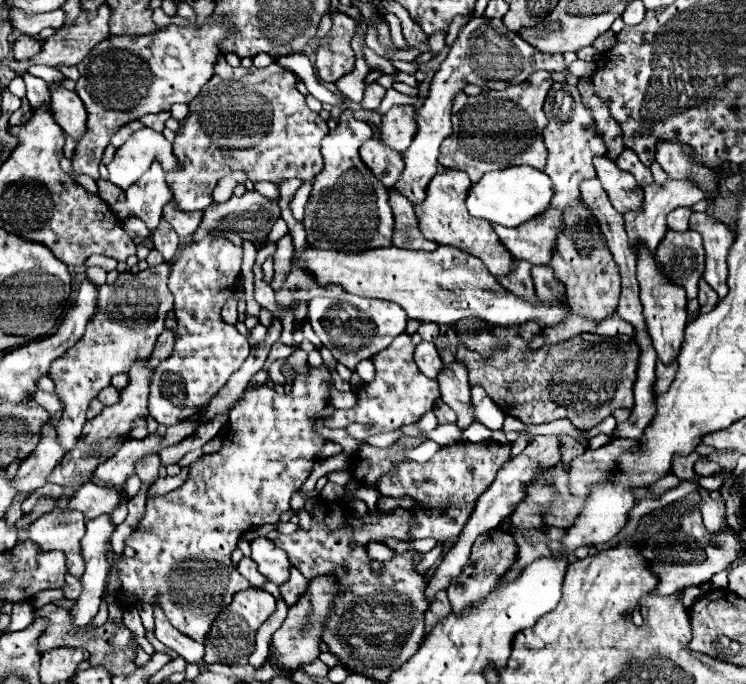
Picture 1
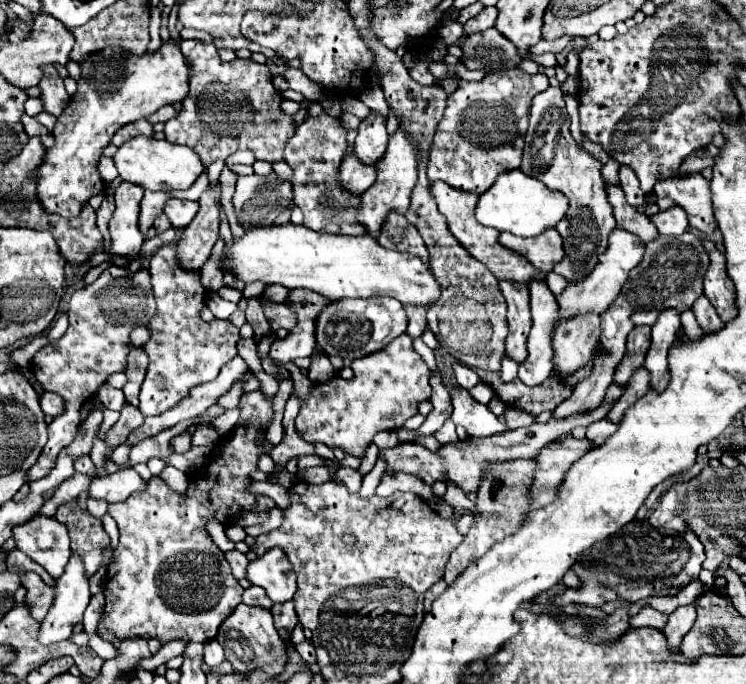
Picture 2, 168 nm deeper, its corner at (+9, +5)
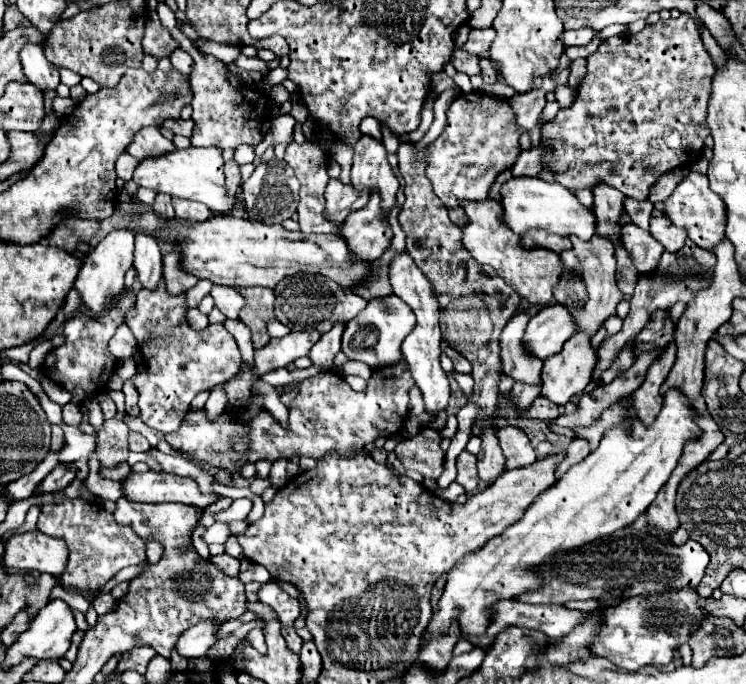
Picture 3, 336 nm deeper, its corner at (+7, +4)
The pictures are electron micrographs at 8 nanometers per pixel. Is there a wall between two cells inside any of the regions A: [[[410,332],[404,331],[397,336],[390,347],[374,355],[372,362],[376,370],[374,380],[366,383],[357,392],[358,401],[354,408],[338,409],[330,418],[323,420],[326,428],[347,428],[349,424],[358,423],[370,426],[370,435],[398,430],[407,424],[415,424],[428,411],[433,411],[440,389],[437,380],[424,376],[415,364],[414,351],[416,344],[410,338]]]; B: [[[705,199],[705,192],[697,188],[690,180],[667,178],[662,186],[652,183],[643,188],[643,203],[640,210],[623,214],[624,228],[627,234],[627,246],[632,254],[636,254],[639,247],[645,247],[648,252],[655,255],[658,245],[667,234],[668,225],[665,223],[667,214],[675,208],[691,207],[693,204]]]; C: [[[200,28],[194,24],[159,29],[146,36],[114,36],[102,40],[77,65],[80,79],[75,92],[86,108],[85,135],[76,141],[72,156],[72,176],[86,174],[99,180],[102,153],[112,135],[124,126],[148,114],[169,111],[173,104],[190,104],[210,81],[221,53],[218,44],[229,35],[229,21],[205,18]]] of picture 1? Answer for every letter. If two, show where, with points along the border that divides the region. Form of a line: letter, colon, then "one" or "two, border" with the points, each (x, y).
A: one
B: one
C: one

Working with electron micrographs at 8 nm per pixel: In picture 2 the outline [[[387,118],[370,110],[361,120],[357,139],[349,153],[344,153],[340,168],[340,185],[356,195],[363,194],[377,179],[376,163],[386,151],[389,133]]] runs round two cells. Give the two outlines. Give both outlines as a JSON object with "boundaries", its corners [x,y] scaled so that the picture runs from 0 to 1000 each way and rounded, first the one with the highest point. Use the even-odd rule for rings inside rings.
{"boundaries":[[[[501,161],[484,175],[473,216],[485,238],[504,241],[511,234],[523,200],[517,183],[517,170]]],[[[475,216],[461,224],[456,246],[456,270],[477,285],[487,284],[505,262],[504,241],[491,241],[479,230]]]]}

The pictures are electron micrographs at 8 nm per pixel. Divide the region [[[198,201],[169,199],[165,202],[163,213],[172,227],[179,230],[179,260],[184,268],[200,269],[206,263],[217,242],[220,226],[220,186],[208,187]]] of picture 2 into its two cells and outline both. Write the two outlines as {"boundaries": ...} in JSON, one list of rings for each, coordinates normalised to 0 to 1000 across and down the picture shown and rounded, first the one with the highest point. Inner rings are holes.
{"boundaries":[[[[290,270],[279,273],[276,279],[268,287],[267,308],[259,319],[259,325],[253,326],[252,332],[240,338],[239,360],[240,360],[240,380],[247,392],[268,393],[276,385],[286,365],[286,358],[291,354],[295,330],[295,272]]],[[[227,291],[221,295],[218,311],[227,320],[231,332],[243,338],[259,325],[259,319],[267,308],[265,294],[249,294],[244,291]]]]}

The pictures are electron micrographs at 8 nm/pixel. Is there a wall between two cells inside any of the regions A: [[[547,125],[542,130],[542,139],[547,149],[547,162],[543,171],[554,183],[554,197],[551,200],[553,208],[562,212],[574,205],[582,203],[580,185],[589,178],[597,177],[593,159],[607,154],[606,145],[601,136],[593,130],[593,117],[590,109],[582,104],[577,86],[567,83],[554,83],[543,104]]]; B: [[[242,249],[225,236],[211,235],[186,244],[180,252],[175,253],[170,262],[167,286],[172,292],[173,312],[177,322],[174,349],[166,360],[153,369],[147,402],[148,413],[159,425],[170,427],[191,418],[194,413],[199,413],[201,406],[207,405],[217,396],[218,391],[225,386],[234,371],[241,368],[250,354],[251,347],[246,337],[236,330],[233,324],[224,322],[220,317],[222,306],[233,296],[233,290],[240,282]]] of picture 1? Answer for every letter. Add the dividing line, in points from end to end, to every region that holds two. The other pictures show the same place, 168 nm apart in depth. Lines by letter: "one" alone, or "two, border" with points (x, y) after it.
A: one
B: one

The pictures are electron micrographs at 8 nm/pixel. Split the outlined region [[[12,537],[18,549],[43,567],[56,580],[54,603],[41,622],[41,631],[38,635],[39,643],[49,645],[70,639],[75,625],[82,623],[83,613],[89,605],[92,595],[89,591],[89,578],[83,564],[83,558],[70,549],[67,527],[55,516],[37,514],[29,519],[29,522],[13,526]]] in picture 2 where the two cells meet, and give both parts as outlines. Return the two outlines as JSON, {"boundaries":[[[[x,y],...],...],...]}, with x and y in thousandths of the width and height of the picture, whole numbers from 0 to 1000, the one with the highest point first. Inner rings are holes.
{"boundaries":[[[[50,751],[39,759],[39,763],[17,769],[16,785],[24,803],[58,829],[71,846],[80,846],[97,810],[92,778],[87,766],[76,760],[74,754]]],[[[97,807],[92,822],[87,827],[87,836],[84,836],[80,846],[75,846],[72,882],[70,882],[63,901],[55,909],[55,923],[51,928],[52,940],[66,943],[94,934],[98,918],[101,914],[110,911],[111,896],[119,885],[123,871],[119,858],[119,845],[111,825],[111,816],[105,808]]]]}

